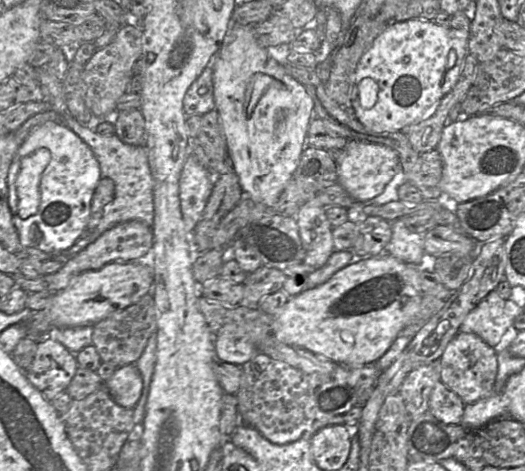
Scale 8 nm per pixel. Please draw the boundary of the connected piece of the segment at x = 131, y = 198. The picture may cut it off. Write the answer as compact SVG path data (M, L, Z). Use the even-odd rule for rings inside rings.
M69 113L61 117L60 123L71 129L90 147L98 161L101 177L110 178L115 184L114 198L105 206L98 226L89 234L83 232L75 244L67 249L68 255L73 256L97 239L103 232L119 223L138 220L151 227L154 218L153 177L148 162L146 145L126 144L116 134L99 135L92 128L79 124Z

